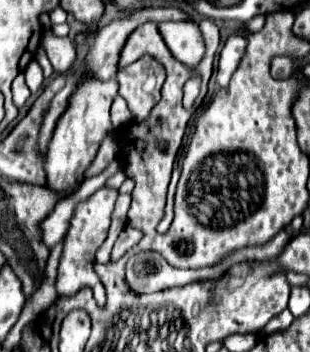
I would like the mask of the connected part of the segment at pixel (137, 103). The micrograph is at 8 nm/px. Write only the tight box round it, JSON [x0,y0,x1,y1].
[119,55,165,123]

